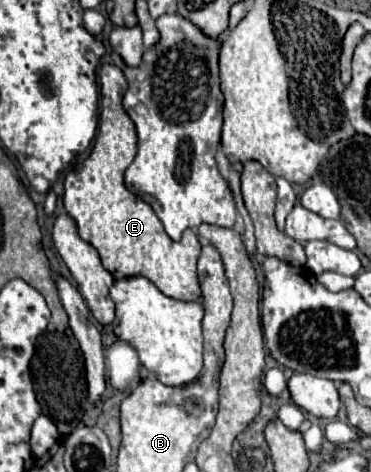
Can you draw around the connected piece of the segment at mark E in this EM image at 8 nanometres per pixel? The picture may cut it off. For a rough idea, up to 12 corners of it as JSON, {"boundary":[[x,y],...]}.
{"boundary":[[99,68],[97,139],[63,207],[115,279],[199,301],[197,235],[171,241],[123,173],[127,79]]}

